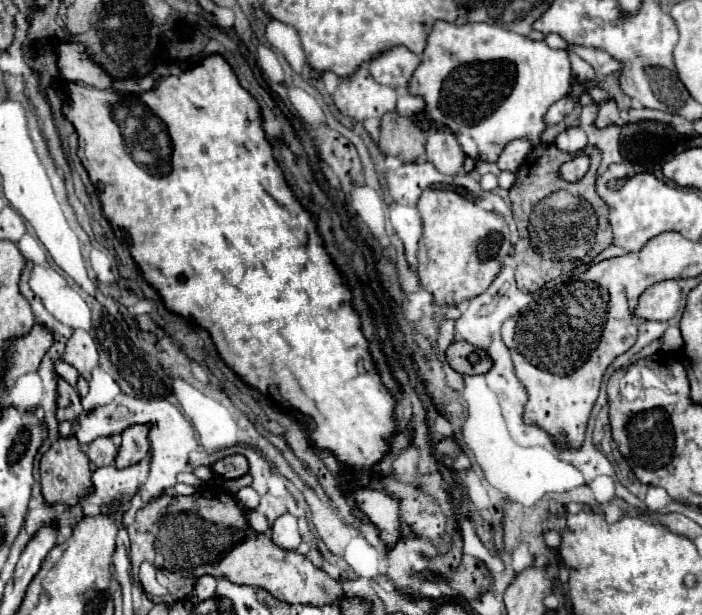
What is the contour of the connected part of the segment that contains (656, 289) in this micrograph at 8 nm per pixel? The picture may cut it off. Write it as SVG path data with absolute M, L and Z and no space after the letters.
M677 280L657 282L639 296L635 316L643 320L671 320L681 306L681 288Z

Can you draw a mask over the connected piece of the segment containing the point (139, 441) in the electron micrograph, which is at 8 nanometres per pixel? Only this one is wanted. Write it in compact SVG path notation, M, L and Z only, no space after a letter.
M135 424L123 430L123 442L117 454L117 468L125 468L127 464L137 464L149 452L149 428L151 424Z

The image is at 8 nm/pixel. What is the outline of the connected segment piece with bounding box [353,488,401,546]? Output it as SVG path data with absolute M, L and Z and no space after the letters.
M355 488L353 500L361 508L363 514L379 528L381 540L387 546L393 546L401 538L401 522L399 522L399 502L387 496L381 490Z

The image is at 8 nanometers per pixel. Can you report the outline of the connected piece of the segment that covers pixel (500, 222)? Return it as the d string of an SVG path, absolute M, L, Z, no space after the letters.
M427 188L419 196L417 210L421 212L421 220L423 220L423 236L419 240L419 252L417 252L417 260L419 260L417 274L421 280L421 288L433 294L435 304L447 304L447 306L459 306L463 300L471 300L477 294L485 292L491 280L501 270L501 258L511 250L509 228L505 220L495 212L487 212L479 208L473 200L467 200L453 190Z

